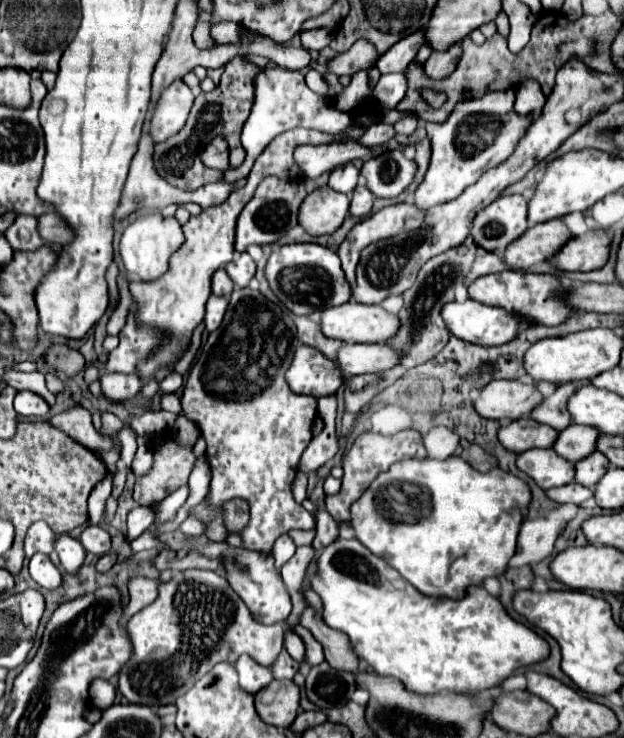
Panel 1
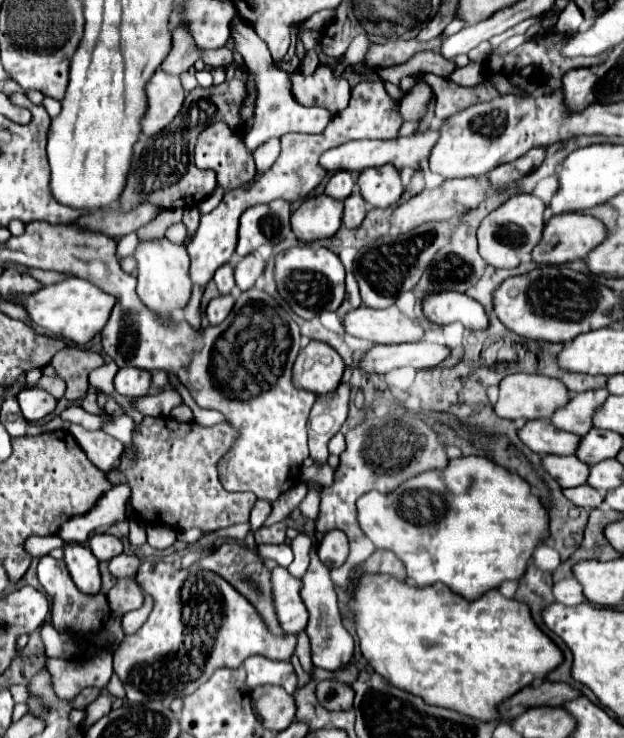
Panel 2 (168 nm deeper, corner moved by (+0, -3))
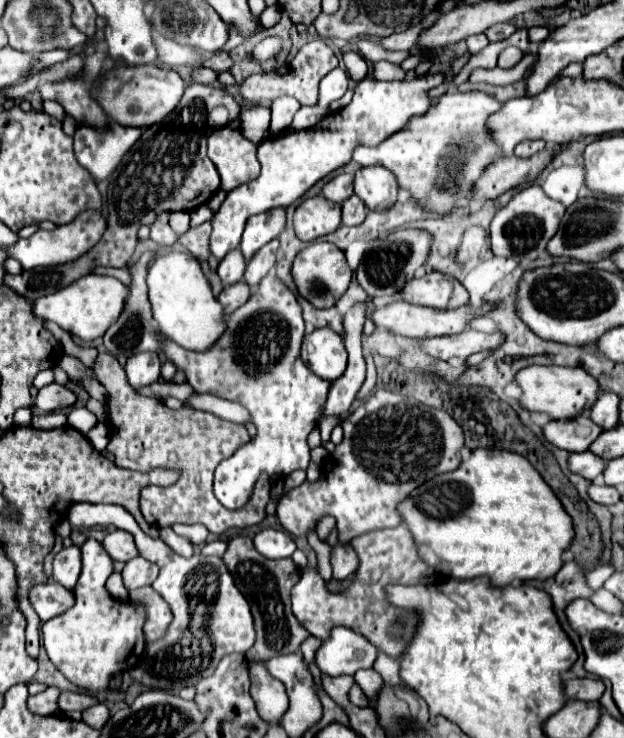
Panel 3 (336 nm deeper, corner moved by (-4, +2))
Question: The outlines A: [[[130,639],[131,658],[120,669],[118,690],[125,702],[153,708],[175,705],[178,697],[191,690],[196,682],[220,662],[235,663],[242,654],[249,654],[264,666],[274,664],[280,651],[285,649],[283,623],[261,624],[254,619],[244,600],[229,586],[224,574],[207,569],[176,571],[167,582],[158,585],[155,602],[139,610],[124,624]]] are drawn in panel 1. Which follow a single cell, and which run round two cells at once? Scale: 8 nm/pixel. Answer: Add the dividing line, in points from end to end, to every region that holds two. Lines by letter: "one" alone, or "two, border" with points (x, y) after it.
A: one

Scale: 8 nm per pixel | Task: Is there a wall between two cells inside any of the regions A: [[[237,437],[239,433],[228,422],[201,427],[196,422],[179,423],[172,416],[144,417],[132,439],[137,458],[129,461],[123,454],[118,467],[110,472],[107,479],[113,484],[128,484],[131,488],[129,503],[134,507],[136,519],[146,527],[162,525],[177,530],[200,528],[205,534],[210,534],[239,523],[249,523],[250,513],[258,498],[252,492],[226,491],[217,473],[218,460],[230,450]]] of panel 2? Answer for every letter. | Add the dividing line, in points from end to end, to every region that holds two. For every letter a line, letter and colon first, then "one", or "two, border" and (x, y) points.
A: one

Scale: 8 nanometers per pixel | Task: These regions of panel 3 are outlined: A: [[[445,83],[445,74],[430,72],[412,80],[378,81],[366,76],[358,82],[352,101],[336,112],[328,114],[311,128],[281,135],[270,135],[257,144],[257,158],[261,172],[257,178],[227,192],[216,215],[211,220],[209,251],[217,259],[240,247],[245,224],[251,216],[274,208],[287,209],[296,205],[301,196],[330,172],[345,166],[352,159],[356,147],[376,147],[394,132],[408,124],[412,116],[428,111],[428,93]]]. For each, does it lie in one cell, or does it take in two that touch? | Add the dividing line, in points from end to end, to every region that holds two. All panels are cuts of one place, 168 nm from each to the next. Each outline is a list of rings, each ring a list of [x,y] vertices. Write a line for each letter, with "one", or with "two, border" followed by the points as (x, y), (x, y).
A: one

